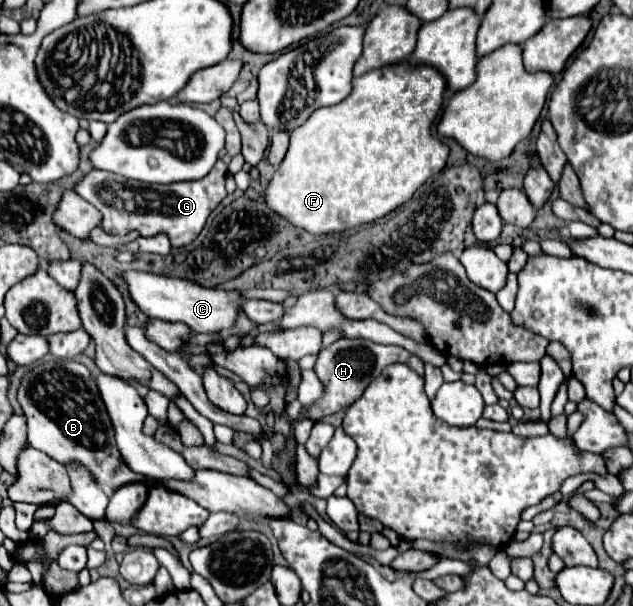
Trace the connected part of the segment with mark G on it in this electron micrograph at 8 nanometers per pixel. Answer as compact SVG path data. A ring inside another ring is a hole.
M217 163L209 175L199 181L183 181L171 185L147 185L141 181L117 177L115 173L93 169L77 181L75 193L103 213L101 227L107 233L127 235L129 231L137 231L141 237L163 233L169 237L173 247L185 247L199 237L207 217L227 197L225 177L227 163Z

